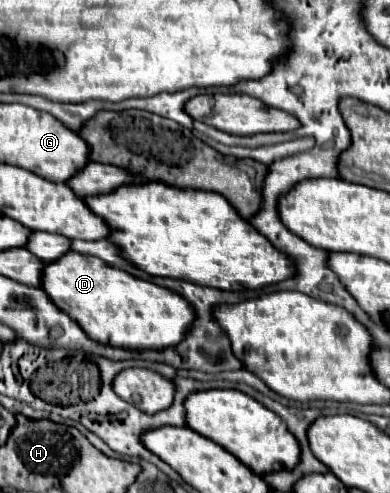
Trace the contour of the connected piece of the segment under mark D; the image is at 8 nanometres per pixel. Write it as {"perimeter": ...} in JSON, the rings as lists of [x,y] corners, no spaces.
{"perimeter":[[[68,252],[60,260],[46,264],[44,268],[44,278],[42,278],[42,288],[46,294],[52,298],[60,310],[76,318],[76,322],[82,326],[82,330],[96,342],[110,344],[110,346],[120,346],[120,348],[134,348],[134,350],[162,350],[168,346],[176,346],[184,340],[184,334],[192,328],[194,322],[194,308],[190,302],[186,302],[180,294],[156,286],[152,282],[140,280],[120,268],[114,268],[106,264],[100,258],[78,254],[78,252]]]}

